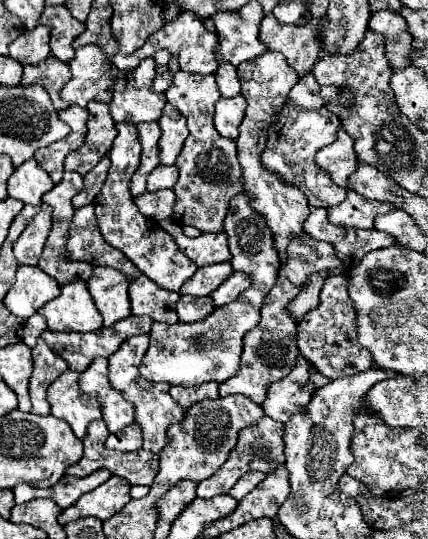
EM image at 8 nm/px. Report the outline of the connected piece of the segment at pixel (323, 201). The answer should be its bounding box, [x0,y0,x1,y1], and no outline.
[262,101,346,209]

